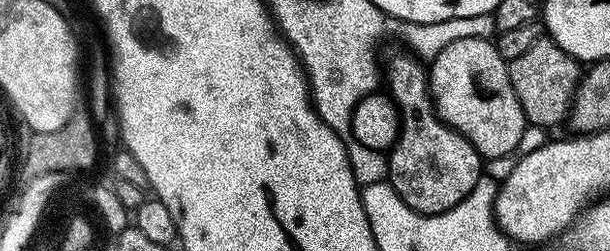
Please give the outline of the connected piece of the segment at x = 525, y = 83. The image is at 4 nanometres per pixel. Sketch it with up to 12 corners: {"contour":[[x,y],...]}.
{"contour":[[552,38],[508,62],[525,122],[567,118],[581,62]]}

